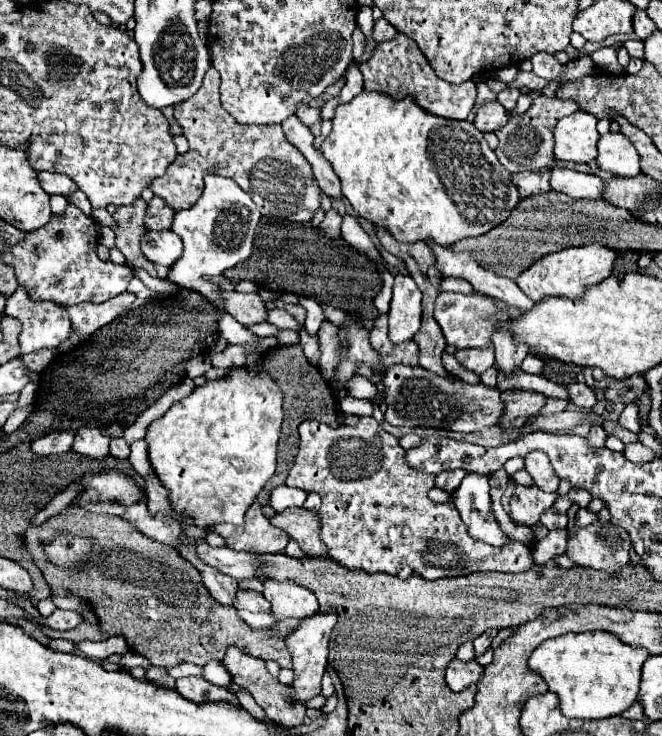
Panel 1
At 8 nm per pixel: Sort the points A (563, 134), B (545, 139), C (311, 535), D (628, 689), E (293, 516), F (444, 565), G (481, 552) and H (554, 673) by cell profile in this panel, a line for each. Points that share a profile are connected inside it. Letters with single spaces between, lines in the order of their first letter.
A
B
C E
D H
F G

